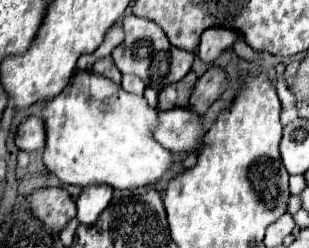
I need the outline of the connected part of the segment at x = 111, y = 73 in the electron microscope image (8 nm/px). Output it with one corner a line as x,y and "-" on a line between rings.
106,56
106,58
98,60
98,62
94,64
94,68
92,68
92,70
94,70
96,74
102,74
102,76
106,76
106,78
114,80
116,84
122,80
122,74
118,72
118,68
116,68
116,64
114,64
112,56

